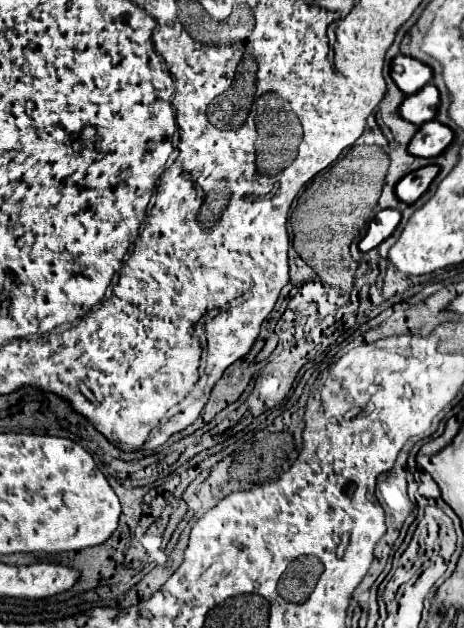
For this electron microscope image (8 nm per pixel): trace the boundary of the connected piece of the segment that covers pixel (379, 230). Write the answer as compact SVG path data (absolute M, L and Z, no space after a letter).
M380 210L374 216L374 220L368 224L368 230L366 230L364 238L358 242L358 250L368 252L368 250L376 248L382 240L386 240L394 232L398 222L400 222L398 210Z

